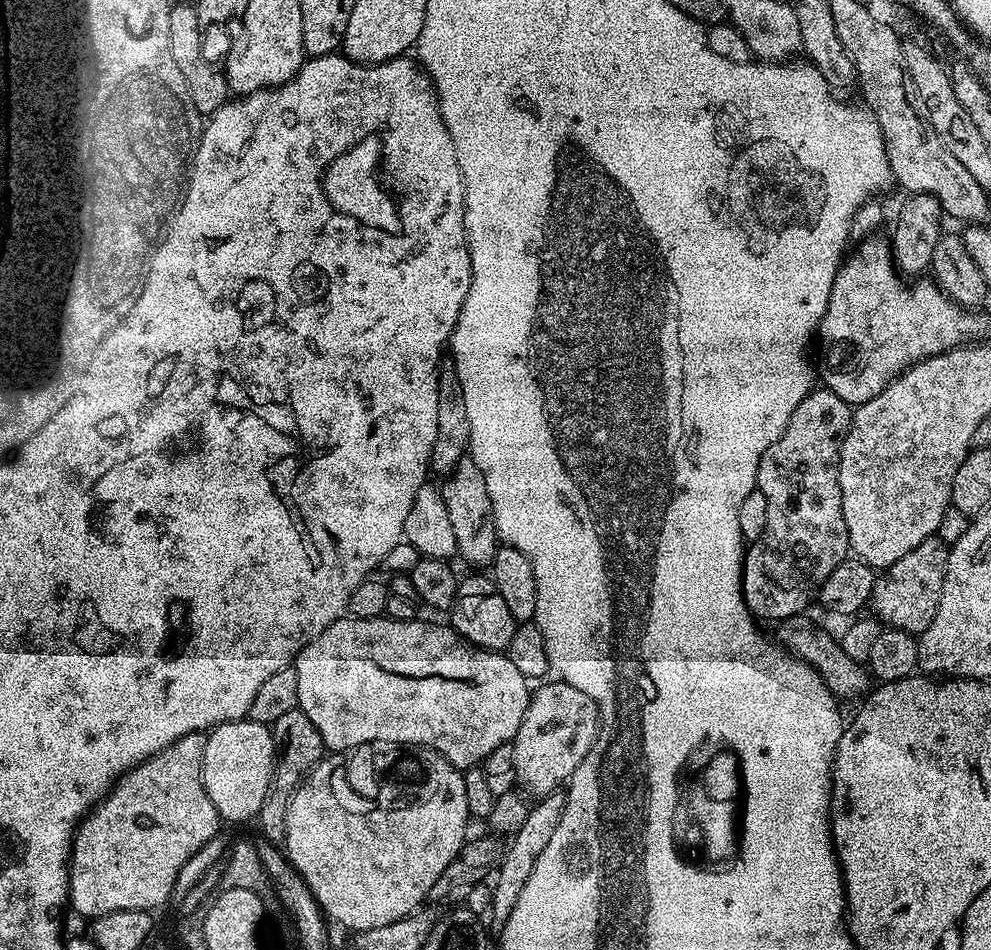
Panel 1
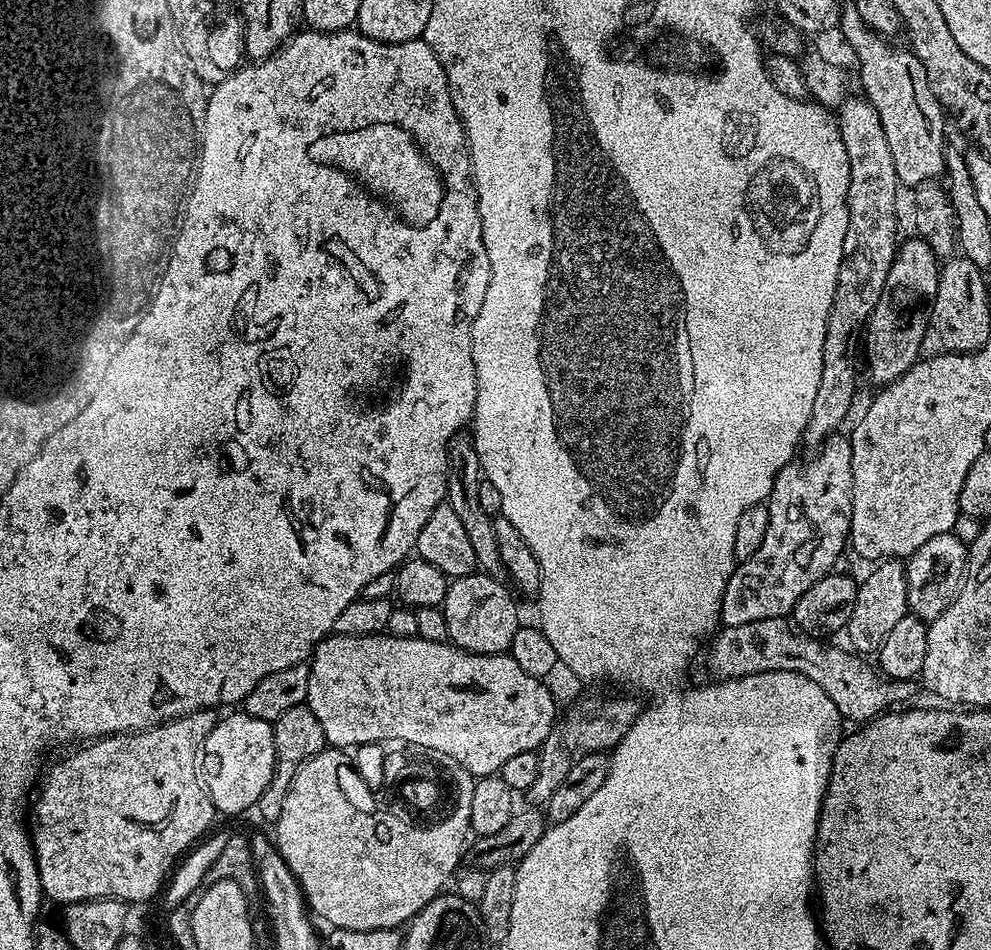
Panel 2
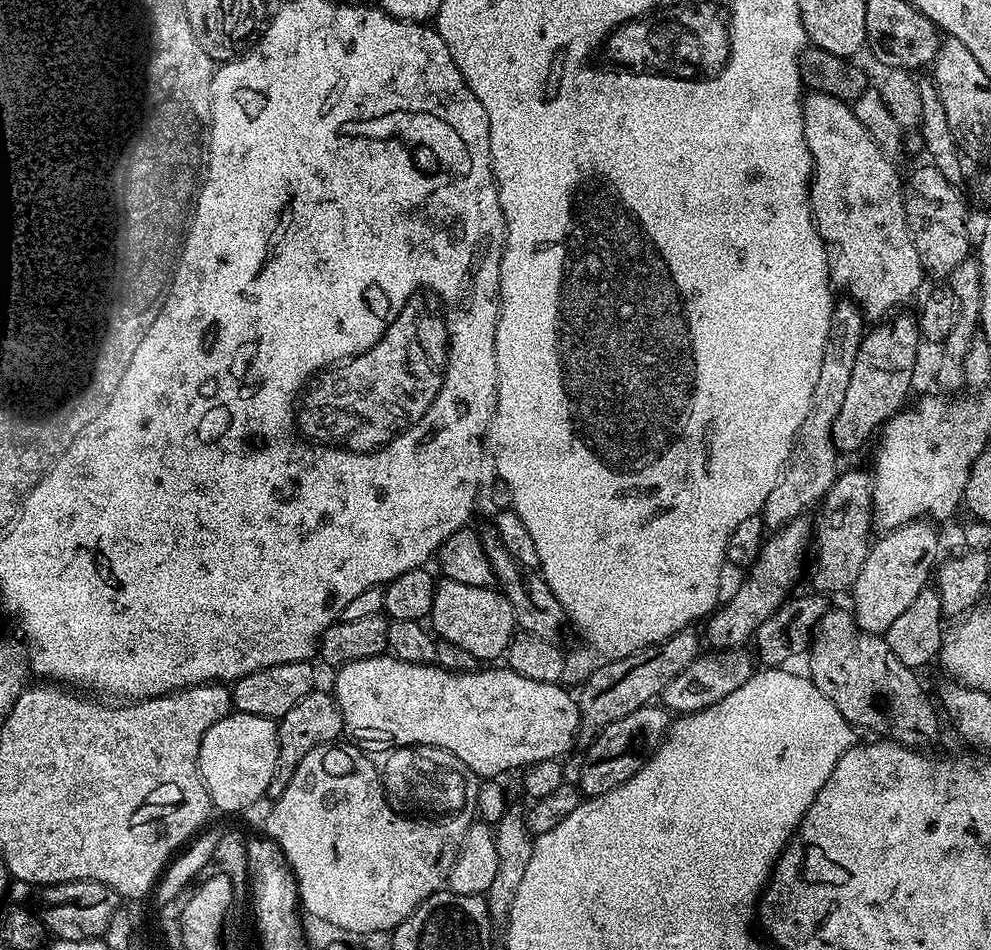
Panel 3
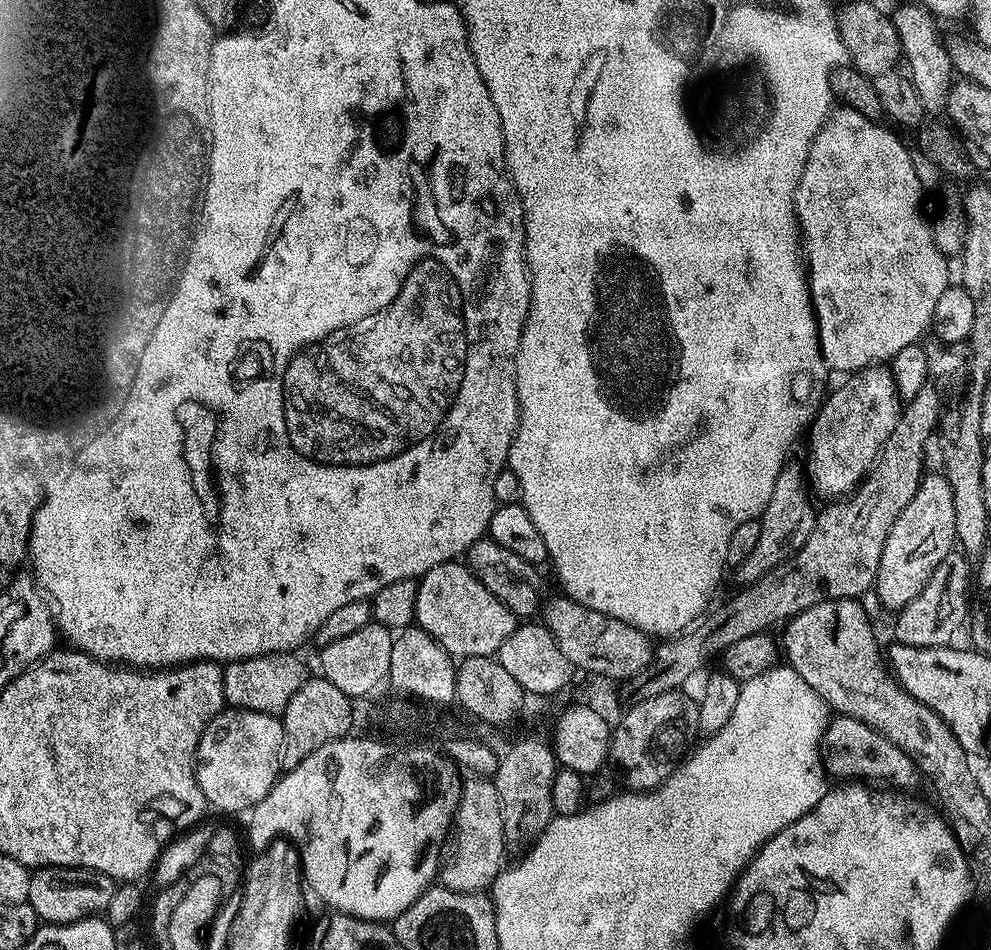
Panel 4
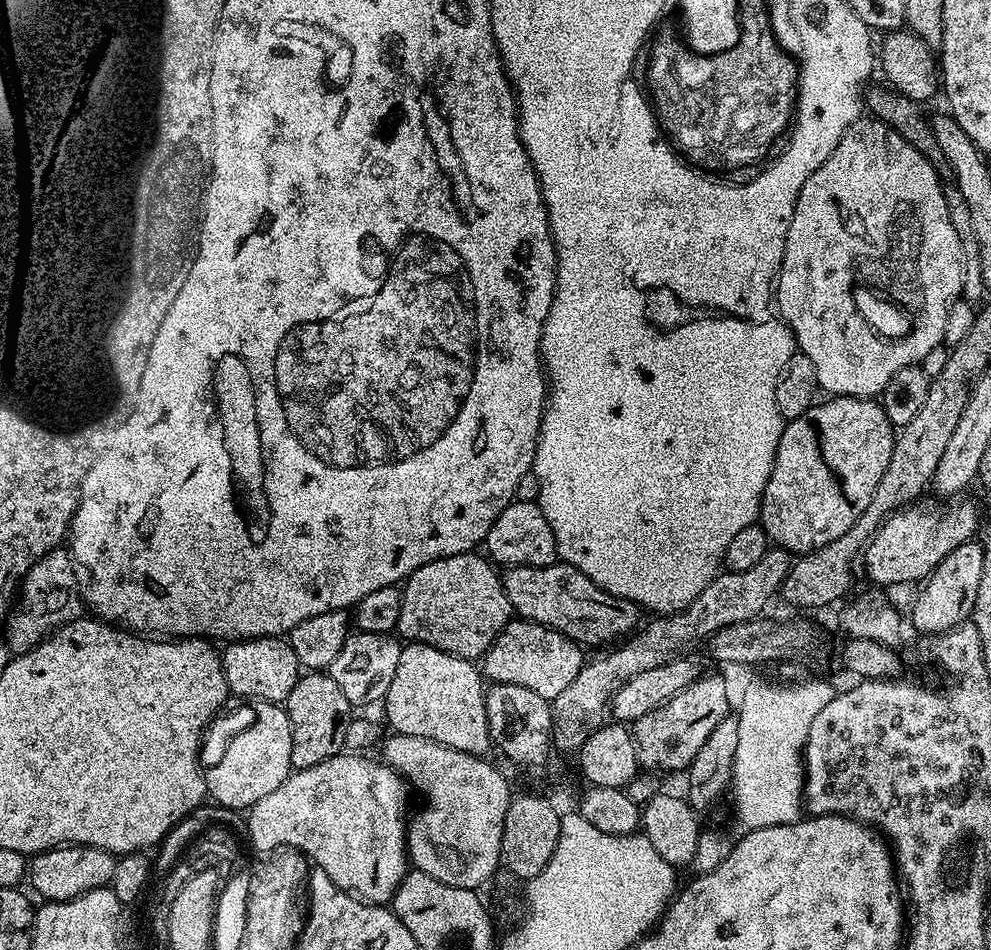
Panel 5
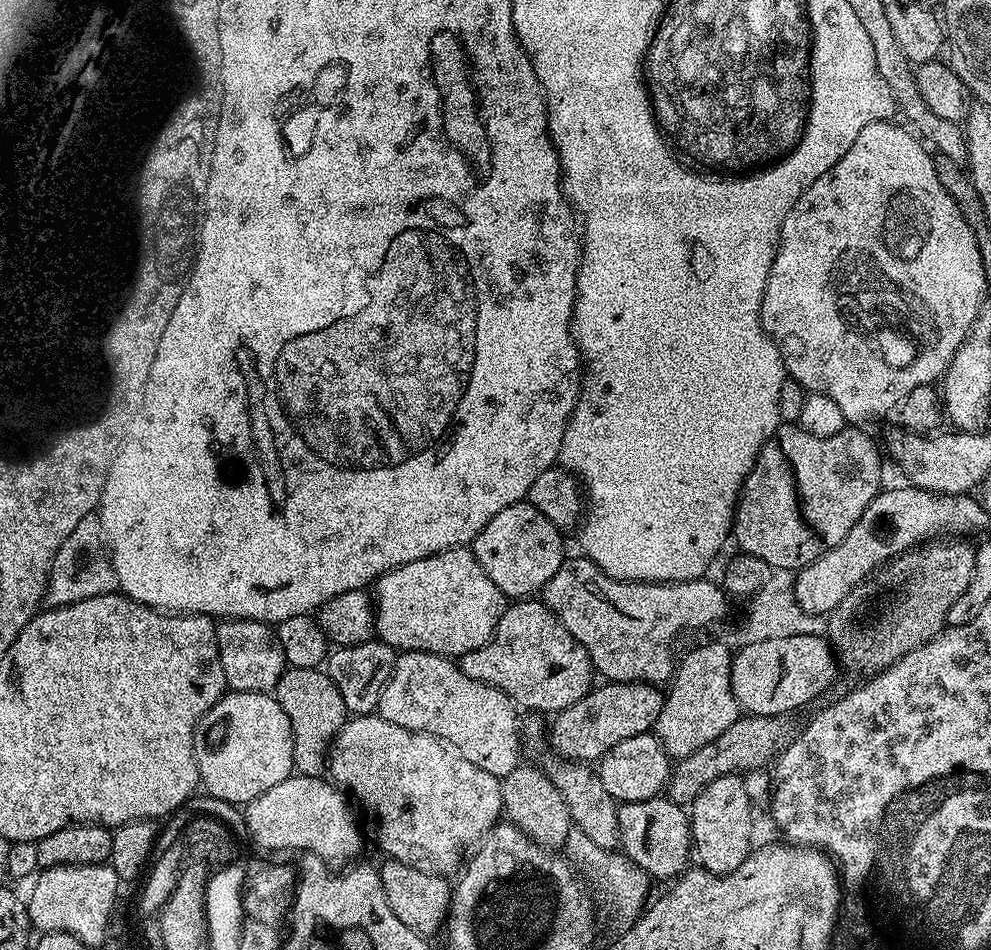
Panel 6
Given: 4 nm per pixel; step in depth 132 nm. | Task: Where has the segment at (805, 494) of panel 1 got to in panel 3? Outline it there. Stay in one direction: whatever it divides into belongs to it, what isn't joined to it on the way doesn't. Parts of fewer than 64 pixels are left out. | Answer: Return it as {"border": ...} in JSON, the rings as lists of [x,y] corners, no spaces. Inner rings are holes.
{"border":[[[804,518],[791,520],[784,527],[775,529],[765,539],[759,560],[745,575],[749,576],[737,586],[736,593],[729,598],[728,604],[721,603],[707,617],[708,640],[713,649],[723,650],[747,645],[755,637],[758,626],[762,626],[762,622],[766,622],[766,618],[770,618],[770,614],[774,614],[774,610],[778,610],[784,603],[786,594],[793,591],[792,583],[799,578],[803,568],[805,571],[806,557],[814,540],[813,525],[806,521]]]}

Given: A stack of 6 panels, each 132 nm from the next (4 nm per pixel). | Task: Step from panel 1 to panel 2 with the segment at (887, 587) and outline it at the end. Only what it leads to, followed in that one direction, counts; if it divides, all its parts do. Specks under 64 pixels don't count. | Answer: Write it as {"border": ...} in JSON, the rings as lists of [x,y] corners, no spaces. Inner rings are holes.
{"border":[[[953,531],[934,534],[934,538],[922,542],[913,556],[907,557],[908,610],[919,620],[930,622],[946,610],[948,603],[956,597],[968,566],[968,545],[963,544]]]}

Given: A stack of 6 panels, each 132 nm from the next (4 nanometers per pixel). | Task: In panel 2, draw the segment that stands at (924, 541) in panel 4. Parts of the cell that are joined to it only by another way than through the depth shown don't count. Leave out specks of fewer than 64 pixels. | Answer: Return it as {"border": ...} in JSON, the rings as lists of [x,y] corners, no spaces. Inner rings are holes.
{"border":[[[900,558],[881,560],[865,580],[859,581],[858,599],[854,602],[854,614],[850,614],[850,622],[846,629],[847,643],[857,653],[879,653],[882,642],[890,635],[893,628],[903,616],[909,615],[908,610],[908,569],[905,561]]]}

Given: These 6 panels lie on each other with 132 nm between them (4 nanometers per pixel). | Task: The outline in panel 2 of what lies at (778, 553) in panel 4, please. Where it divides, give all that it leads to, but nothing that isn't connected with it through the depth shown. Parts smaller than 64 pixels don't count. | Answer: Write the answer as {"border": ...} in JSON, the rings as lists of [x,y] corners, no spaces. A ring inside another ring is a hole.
{"border":[[[849,95],[838,109],[838,127],[840,137],[842,138],[842,146],[846,146],[846,158],[850,162],[850,182],[848,183],[848,225],[846,226],[846,238],[842,242],[842,266],[838,270],[838,286],[834,286],[834,302],[832,309],[828,315],[826,322],[826,338],[822,342],[822,379],[818,385],[818,390],[814,397],[814,406],[810,409],[810,418],[808,425],[804,431],[803,443],[809,444],[812,450],[819,449],[820,445],[837,431],[836,428],[848,416],[848,411],[852,408],[852,399],[856,396],[856,364],[852,361],[852,351],[858,348],[858,333],[867,325],[868,315],[874,310],[874,306],[878,306],[878,298],[882,298],[882,286],[886,286],[886,274],[890,274],[890,266],[896,257],[898,247],[898,239],[896,240],[896,188],[898,189],[898,181],[896,179],[896,171],[894,170],[894,158],[890,154],[890,146],[886,143],[886,134],[882,130],[882,122],[878,118],[878,110],[863,95]]]}

